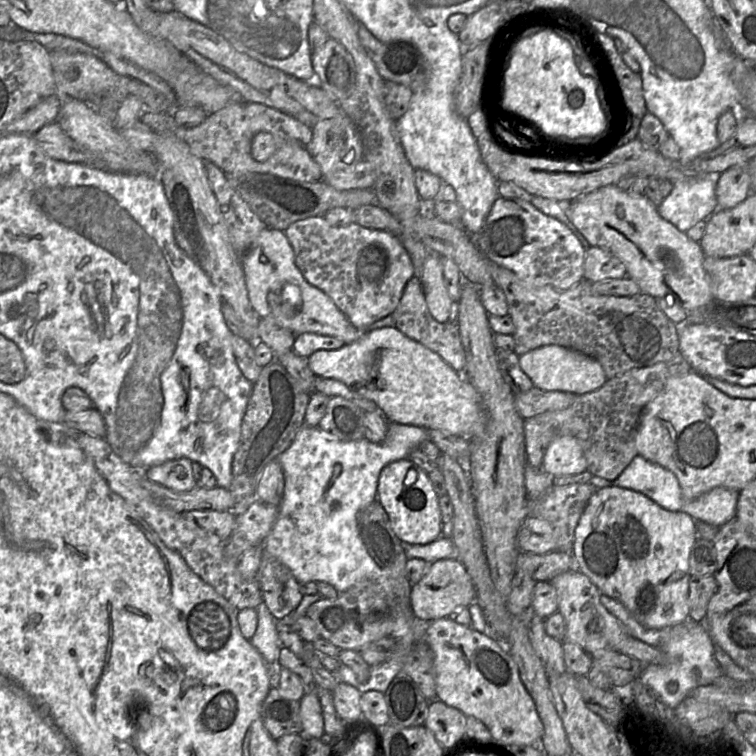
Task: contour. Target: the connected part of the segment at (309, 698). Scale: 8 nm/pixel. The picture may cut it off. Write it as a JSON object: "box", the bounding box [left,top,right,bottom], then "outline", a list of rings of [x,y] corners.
{"box":[297,687,325,739],"outline":[[[317,687],[307,688],[305,695],[300,700],[300,717],[301,717],[301,722],[302,722],[302,733],[297,733],[297,734],[303,734],[307,739],[325,738],[324,720],[323,720],[320,700],[319,700],[319,697],[317,695]]]}

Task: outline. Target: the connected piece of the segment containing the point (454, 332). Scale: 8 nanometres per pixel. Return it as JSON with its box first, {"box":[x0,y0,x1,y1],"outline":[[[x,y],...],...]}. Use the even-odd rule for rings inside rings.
{"box":[392,277,466,377],"outline":[[[413,277],[406,285],[400,302],[392,313],[394,327],[408,338],[415,340],[438,354],[454,370],[465,377],[466,355],[458,325],[458,305],[453,303],[453,313],[448,321],[441,323],[433,318],[427,307],[421,279]]]}

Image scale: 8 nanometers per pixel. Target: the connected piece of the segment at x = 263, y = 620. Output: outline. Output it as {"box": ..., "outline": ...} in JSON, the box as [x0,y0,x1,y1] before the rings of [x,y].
{"box":[250,601,282,688],"outline":[[[263,601],[256,610],[258,613],[258,625],[250,642],[267,664],[271,688],[279,688],[280,671],[282,668],[279,664],[279,655],[282,644],[278,636],[278,620],[270,613]]]}

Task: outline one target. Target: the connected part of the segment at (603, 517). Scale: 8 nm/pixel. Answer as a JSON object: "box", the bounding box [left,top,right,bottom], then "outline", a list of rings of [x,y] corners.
{"box":[572,486,697,630],"outline":[[[609,486],[590,497],[575,529],[572,555],[578,571],[606,595],[619,601],[646,628],[660,630],[689,619],[689,557],[697,540],[696,521],[682,511],[669,511],[647,496]]]}

